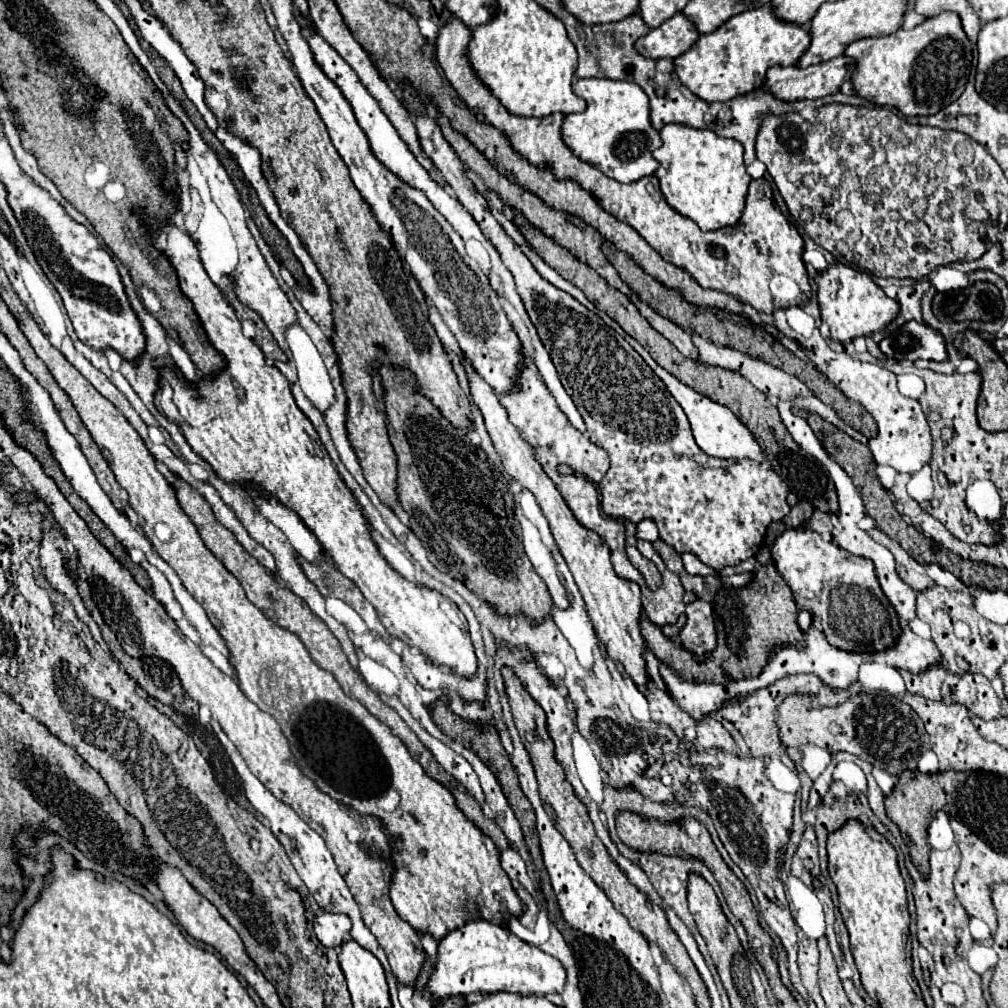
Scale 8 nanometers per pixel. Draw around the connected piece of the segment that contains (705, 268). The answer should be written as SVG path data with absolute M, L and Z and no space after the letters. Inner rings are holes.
M451 18L443 26L439 26L439 34L437 34L437 42L435 42L437 60L439 60L441 68L445 70L447 80L459 92L459 96L465 100L465 104L471 108L471 112L481 122L485 120L491 126L503 130L511 138L513 148L521 156L525 156L531 164L551 166L551 170L557 178L573 178L575 182L579 182L579 186L583 190L593 194L593 198L605 212L609 212L617 220L633 226L641 234L641 238L653 250L659 252L659 256L663 260L685 268L703 288L727 292L727 294L735 296L737 300L749 302L755 310L765 312L765 314L771 314L773 310L785 309L777 306L777 300L773 298L773 294L769 290L769 282L777 274L775 272L779 272L779 276L789 274L787 278L793 278L797 282L799 290L801 288L807 296L811 294L811 288L807 282L807 270L801 260L803 238L797 232L795 224L789 222L781 214L781 210L777 208L773 198L759 190L757 180L751 180L751 184L749 184L747 204L745 204L743 216L737 226L703 232L703 230L699 230L699 226L693 220L679 214L675 208L671 208L667 204L667 200L659 188L657 176L641 178L631 184L621 184L617 180L607 178L595 166L579 160L571 152L571 148L567 148L567 144L563 144L561 126L563 126L565 114L557 112L557 114L551 114L549 120L543 120L543 118L515 116L515 114L507 112L507 108L503 108L503 104L499 104L499 100L495 100L495 96L491 96L491 90L483 84L483 80L479 80L479 76L475 76L475 68L471 68L471 64L467 64L467 44L469 42L471 42L471 28L465 26L459 18ZM763 240L767 244L767 249L756 245L756 242L763 242Z

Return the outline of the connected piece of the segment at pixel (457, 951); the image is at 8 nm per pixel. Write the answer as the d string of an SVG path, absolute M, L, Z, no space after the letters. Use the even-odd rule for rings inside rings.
M473 920L463 928L451 930L439 942L437 956L433 960L433 972L427 982L427 992L433 1000L441 1000L445 996L461 996L475 992L511 992L521 996L547 996L547 994L563 994L563 984L567 980L567 972L559 960L547 956L537 946L531 946L511 934L511 930L503 924L495 924L489 920Z

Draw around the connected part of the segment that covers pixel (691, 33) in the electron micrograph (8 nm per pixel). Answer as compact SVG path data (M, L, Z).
M675 14L673 18L665 20L659 28L653 28L647 36L639 38L635 48L653 60L659 58L677 58L685 54L693 44L699 40L697 26L683 14Z

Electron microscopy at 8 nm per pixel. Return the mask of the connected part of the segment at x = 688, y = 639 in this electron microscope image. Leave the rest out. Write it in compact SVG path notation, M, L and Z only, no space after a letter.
M693 602L685 606L685 614L687 624L681 630L681 644L683 648L695 652L697 660L703 660L705 652L713 650L717 644L713 610L707 602Z

